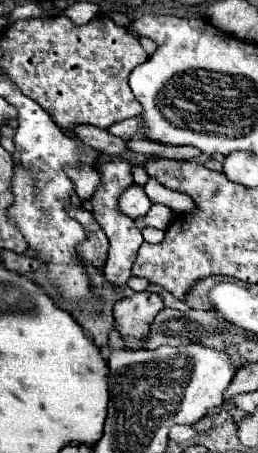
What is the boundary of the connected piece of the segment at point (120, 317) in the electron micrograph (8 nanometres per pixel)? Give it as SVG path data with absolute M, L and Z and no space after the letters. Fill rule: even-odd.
M133 292L113 306L115 326L121 332L127 348L139 348L139 340L147 336L149 324L161 308L165 308L163 300L153 292Z

